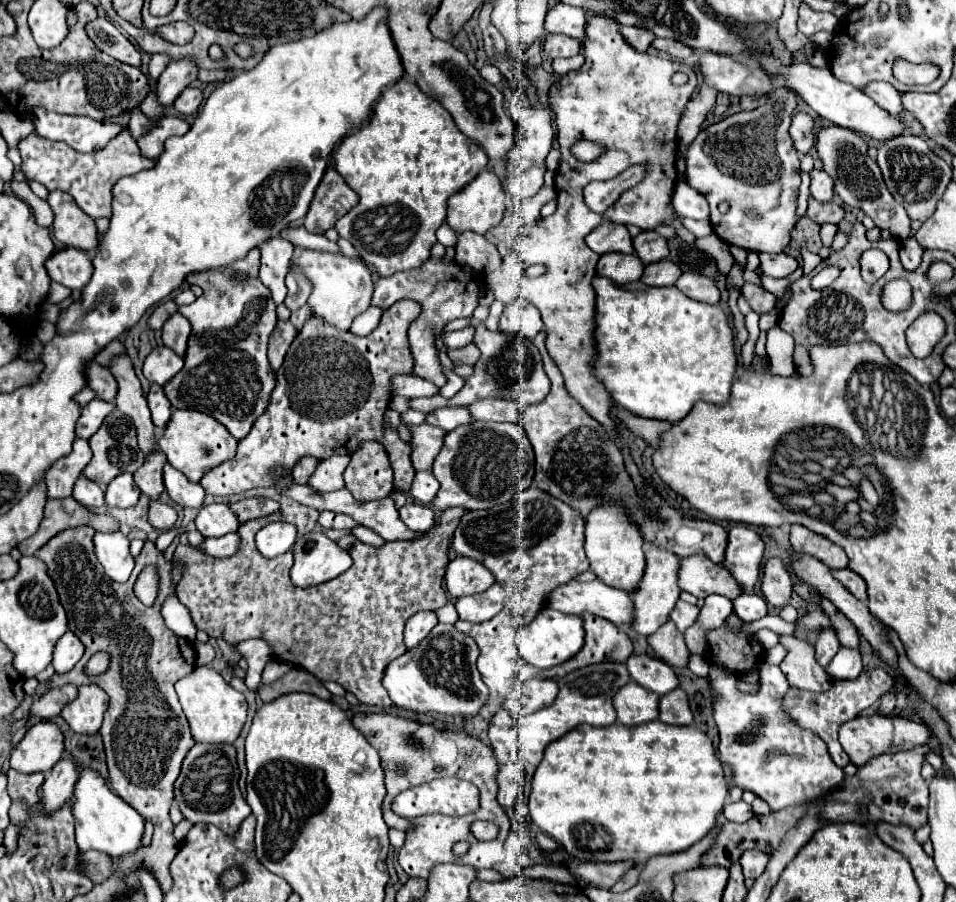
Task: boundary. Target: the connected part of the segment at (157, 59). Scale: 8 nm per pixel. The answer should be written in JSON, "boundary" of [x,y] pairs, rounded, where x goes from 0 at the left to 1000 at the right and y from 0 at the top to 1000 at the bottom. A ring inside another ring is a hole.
{"boundary":[[[162,60],[158,64],[158,69],[156,69],[156,82],[158,82],[158,86],[164,89],[168,84],[168,80],[175,75],[177,69],[179,69],[179,64],[175,60]]]}

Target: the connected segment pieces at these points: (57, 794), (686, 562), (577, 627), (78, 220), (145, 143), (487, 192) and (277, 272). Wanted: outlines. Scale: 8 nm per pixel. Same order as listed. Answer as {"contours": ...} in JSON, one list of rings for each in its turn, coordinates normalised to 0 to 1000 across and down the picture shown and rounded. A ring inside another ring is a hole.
{"contours":[[[[68,838],[64,840],[53,858],[47,863],[43,876],[45,876],[45,898],[51,900],[55,898],[58,894],[66,894],[74,880],[76,880],[76,874],[78,874],[78,867],[83,865],[85,860],[85,854],[83,854],[83,845],[76,840],[76,838]]],[[[733,614],[712,619],[710,652],[729,663],[740,663],[742,659],[756,659],[767,665],[775,659],[775,652],[769,647],[760,630],[740,621],[740,616]]],[[[568,674],[568,678],[564,678],[564,683],[543,696],[541,701],[541,721],[543,727],[558,736],[560,741],[578,741],[583,736],[589,736],[591,732],[595,732],[597,727],[601,727],[601,723],[606,723],[610,718],[610,685],[601,683],[601,681],[589,681],[576,674]]],[[[53,213],[49,220],[58,244],[55,259],[68,273],[76,273],[83,277],[99,277],[101,275],[101,253],[97,242],[85,235],[85,231],[74,222],[68,213]]],[[[139,122],[133,142],[143,155],[147,171],[154,175],[164,175],[171,169],[171,157],[177,151],[194,149],[198,144],[198,137],[185,129],[156,133],[147,122]]],[[[505,188],[484,213],[478,213],[476,217],[472,217],[470,235],[468,235],[468,248],[478,259],[484,259],[484,257],[509,259],[512,255],[516,255],[518,251],[524,248],[530,231],[532,231],[532,222],[524,208],[522,197],[514,188]]],[[[296,264],[279,266],[279,271],[273,273],[271,308],[283,322],[288,337],[294,337],[300,328],[298,304],[304,295],[304,286],[306,286],[306,271]]]]}

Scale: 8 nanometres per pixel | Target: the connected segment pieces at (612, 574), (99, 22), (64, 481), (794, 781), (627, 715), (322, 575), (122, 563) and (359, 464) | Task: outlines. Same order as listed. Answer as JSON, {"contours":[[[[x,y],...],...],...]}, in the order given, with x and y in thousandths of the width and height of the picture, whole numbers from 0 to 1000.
{"contours":[[[[622,563],[618,572],[614,572],[612,581],[612,614],[616,619],[618,632],[622,639],[641,652],[654,654],[656,659],[664,656],[675,634],[675,616],[673,616],[673,596],[668,588],[647,563]]],[[[101,20],[93,24],[91,38],[108,58],[118,62],[120,67],[147,75],[147,58],[112,20]]],[[[81,486],[76,490],[76,501],[72,506],[62,508],[47,525],[49,552],[70,552],[76,545],[78,532],[85,528],[87,519],[95,510],[95,497],[91,488]]],[[[802,734],[796,736],[796,763],[787,773],[772,766],[771,749],[755,743],[750,736],[743,737],[742,756],[750,767],[746,792],[754,814],[752,843],[765,851],[763,869],[786,876],[798,885],[806,898],[815,898],[848,887],[857,878],[865,878],[865,874],[882,867],[884,856],[869,843],[865,825],[861,825],[861,820],[850,812],[823,798],[823,792],[817,787],[813,776],[819,774],[825,756],[815,738]]],[[[658,756],[654,758],[641,776],[641,783],[645,787],[645,800],[654,805],[675,803],[681,798],[687,798],[689,794],[689,769],[675,765],[673,761]]],[[[325,590],[306,603],[309,625],[304,630],[304,645],[309,650],[329,650],[348,643],[367,627],[367,616],[355,610],[338,590]]],[[[127,590],[99,592],[97,612],[116,643],[131,645],[137,639],[141,625],[135,614],[135,599]]],[[[380,492],[359,525],[361,541],[376,554],[392,554],[409,545],[409,519],[396,492]]]]}

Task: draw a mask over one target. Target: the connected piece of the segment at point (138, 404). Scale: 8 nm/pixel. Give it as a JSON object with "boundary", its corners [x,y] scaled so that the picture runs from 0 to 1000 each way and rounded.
{"boundary":[[[127,395],[118,399],[116,412],[124,426],[124,435],[122,435],[122,443],[120,450],[124,457],[133,459],[143,477],[143,490],[145,490],[145,499],[156,506],[164,499],[164,490],[162,490],[162,472],[154,452],[154,443],[147,435],[147,426],[145,419],[139,412],[139,404],[135,399],[135,395]]]}

